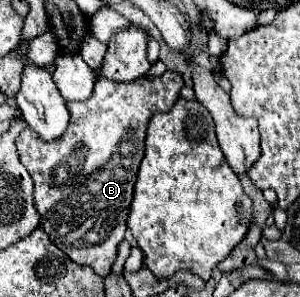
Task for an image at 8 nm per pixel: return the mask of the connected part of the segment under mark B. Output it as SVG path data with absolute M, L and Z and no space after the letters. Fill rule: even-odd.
M166 71L160 77L130 83L98 77L92 97L88 101L66 103L70 113L70 125L62 137L48 143L30 127L26 127L16 137L20 163L28 169L34 181L34 207L40 213L40 227L46 231L50 241L54 241L54 245L58 245L74 263L90 265L100 277L110 271L116 259L118 243L124 239L136 173L144 157L144 137L148 119L154 111L168 111L180 97L182 87L184 81L176 71Z

